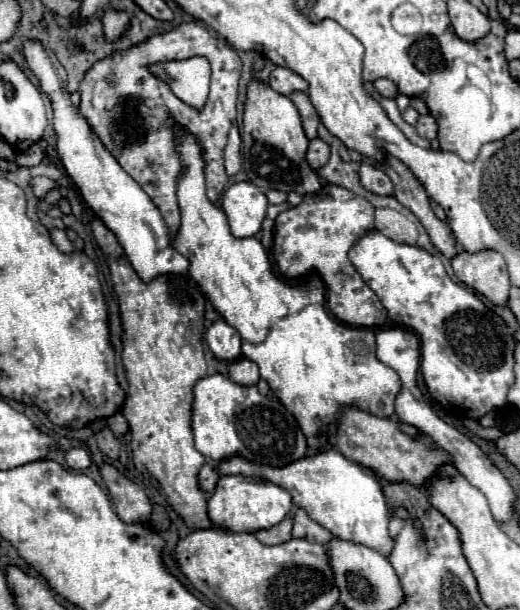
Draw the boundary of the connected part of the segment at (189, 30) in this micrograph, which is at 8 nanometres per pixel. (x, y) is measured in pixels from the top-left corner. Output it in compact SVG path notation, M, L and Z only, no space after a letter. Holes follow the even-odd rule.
M182 23L178 29L172 29L168 33L162 35L154 35L126 51L116 51L108 57L104 57L102 61L98 61L86 75L84 81L80 85L80 93L82 99L86 97L102 97L98 103L100 113L104 111L106 119L100 121L102 117L98 115L98 119L94 117L92 125L96 127L102 143L110 149L110 153L118 159L118 163L122 165L122 169L126 169L126 173L130 173L130 177L134 177L134 181L148 193L148 197L154 201L154 205L160 209L168 229L172 233L178 231L180 225L180 213L178 213L178 201L176 201L176 183L178 183L178 175L182 173L182 163L176 151L176 141L174 141L174 131L170 129L170 125L178 123L182 127L186 127L188 131L192 131L198 141L204 147L204 159L206 159L206 189L208 189L208 197L212 201L218 201L224 187L228 185L228 175L224 169L224 147L228 141L228 131L230 127L236 123L236 99L238 99L238 79L240 79L240 71L242 71L242 63L238 53L218 35L212 35L210 29L198 25L198 23ZM190 57L206 57L212 69L210 75L210 93L206 99L206 105L202 111L196 111L194 107L182 103L172 91L170 87L160 81L152 71L150 65L154 63L164 63L164 61L182 61L182 59L190 59Z

